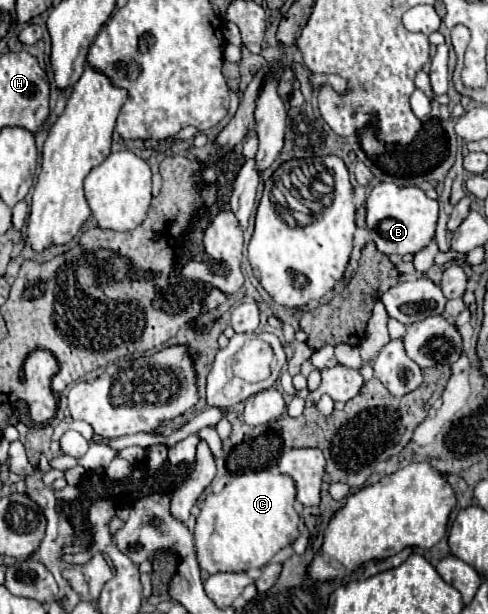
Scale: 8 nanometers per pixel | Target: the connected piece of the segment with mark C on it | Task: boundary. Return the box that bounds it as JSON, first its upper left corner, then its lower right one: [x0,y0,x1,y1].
[195,466,299,574]

